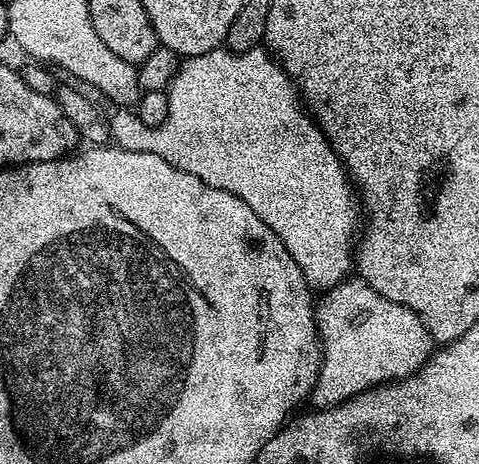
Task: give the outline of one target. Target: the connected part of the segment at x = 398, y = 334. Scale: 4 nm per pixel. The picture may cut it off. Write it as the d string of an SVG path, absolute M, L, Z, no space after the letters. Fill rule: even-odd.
M262 46L254 47L248 51L216 49L209 53L189 55L179 64L177 82L183 87L183 143L151 143L151 153L169 161L169 165L173 165L185 173L193 173L193 177L213 185L213 189L225 189L225 193L233 193L233 197L241 197L241 201L245 201L245 205L249 205L249 209L253 209L253 213L257 213L257 217L261 217L261 221L265 221L265 225L269 225L269 229L273 229L273 233L277 233L277 237L281 237L285 249L289 249L289 257L293 257L293 261L297 261L305 281L312 289L319 292L334 287L322 299L320 297L316 304L316 323L324 354L318 380L315 382L311 394L312 406L317 409L339 406L345 400L351 399L365 390L371 390L372 387L406 379L411 374L415 374L425 364L435 345L423 319L407 306L389 301L388 298L381 296L362 280L353 279L353 281L345 281L338 285L347 274L350 272L352 274L353 271L353 240L361 227L361 203L357 198L353 180L347 174L347 168L343 166L338 153L332 149L331 142L323 136L323 130L320 129L319 124L305 110L305 104L296 88L294 79L284 71L278 59Z

